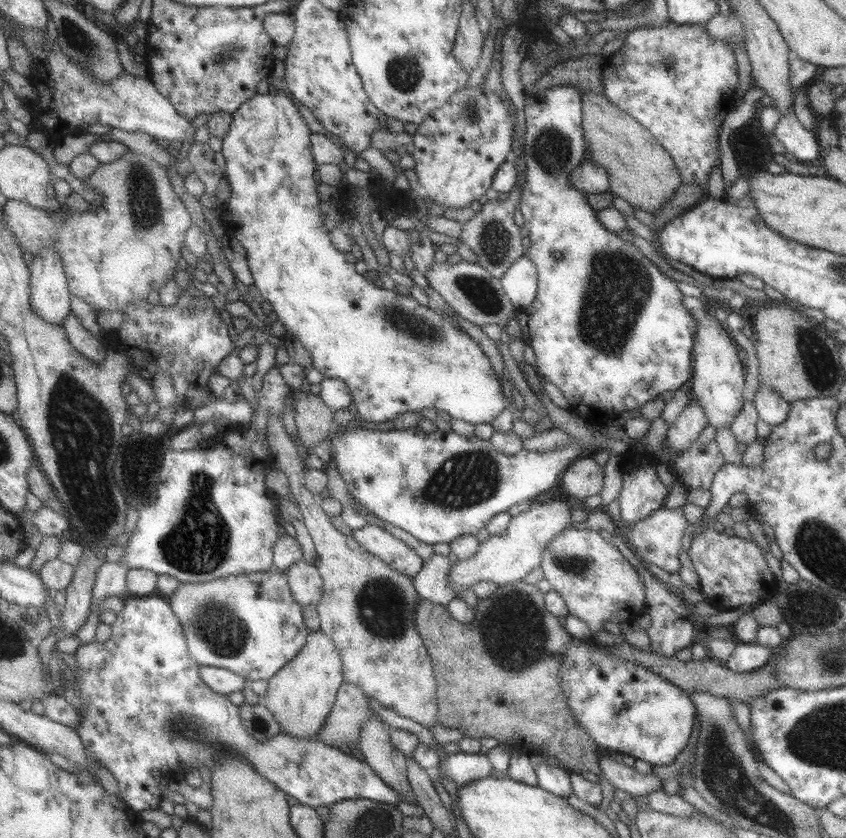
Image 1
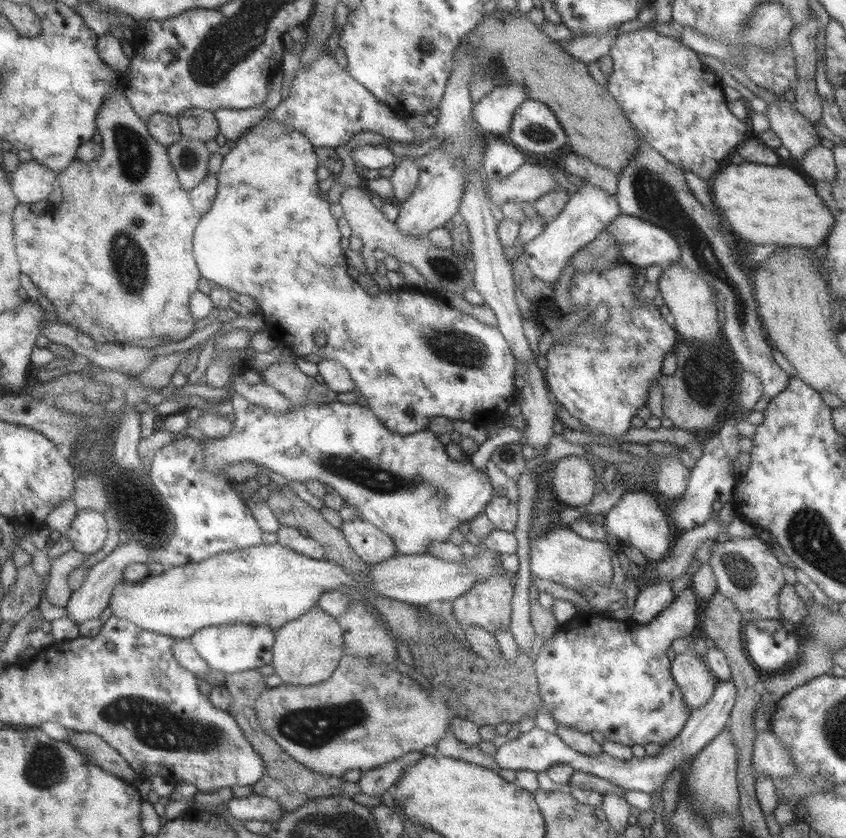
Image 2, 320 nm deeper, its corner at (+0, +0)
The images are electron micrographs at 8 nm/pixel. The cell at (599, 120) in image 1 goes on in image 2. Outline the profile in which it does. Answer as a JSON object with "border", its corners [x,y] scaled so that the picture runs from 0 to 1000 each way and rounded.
{"border":[[[611,10],[600,16],[583,12],[570,18],[560,31],[560,41],[565,45],[563,56],[541,51],[534,67],[535,73],[541,62],[556,67],[556,119],[564,122],[589,103],[615,100],[622,105],[624,119],[648,126],[663,148],[676,183],[728,209],[739,203],[743,190],[753,181],[754,159],[719,109],[699,93],[690,74],[669,63],[658,48],[642,39],[625,24],[623,16]]]}

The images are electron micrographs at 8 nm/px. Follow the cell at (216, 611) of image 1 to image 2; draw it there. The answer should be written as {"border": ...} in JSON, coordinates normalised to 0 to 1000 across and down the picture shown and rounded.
{"border":[[[286,743],[249,747],[230,753],[222,763],[246,797],[264,803],[305,798],[322,790],[324,753],[316,747]]]}

